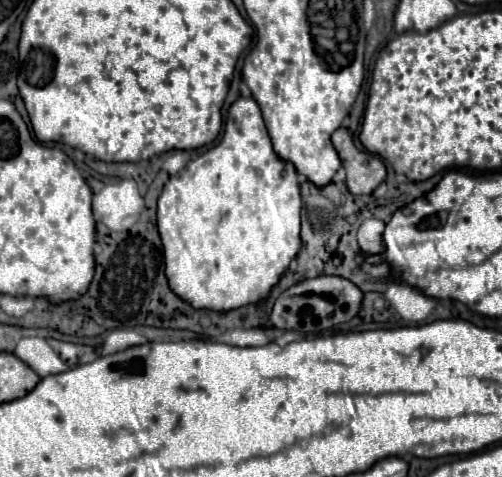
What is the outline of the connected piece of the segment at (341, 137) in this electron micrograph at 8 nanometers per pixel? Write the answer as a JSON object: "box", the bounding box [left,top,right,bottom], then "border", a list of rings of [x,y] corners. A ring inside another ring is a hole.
{"box":[332,127,386,195],"border":[[[344,127],[332,133],[332,143],[346,169],[346,185],[352,195],[372,193],[386,179],[386,167],[380,157],[360,151]]]}

